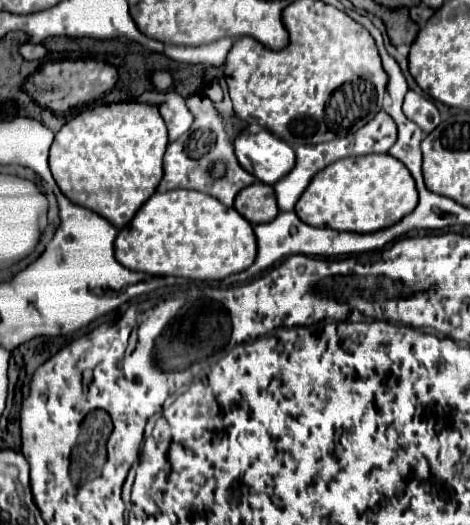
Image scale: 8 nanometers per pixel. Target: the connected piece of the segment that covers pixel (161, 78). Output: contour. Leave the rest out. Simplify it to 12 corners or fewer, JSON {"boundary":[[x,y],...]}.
{"boundary":[[168,71],[151,73],[157,91],[164,93],[171,87],[173,78]]}

